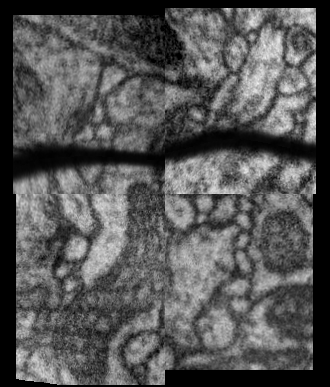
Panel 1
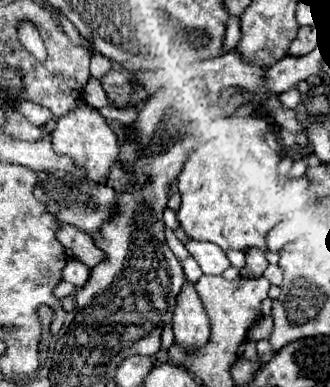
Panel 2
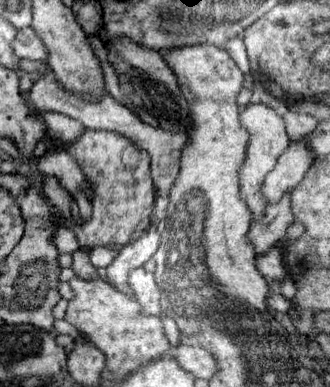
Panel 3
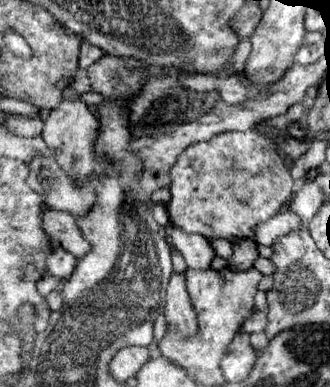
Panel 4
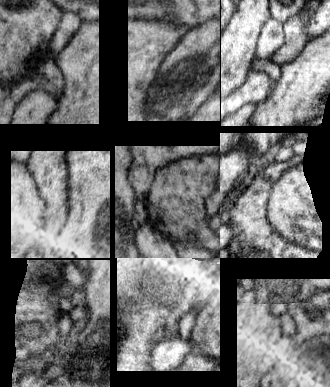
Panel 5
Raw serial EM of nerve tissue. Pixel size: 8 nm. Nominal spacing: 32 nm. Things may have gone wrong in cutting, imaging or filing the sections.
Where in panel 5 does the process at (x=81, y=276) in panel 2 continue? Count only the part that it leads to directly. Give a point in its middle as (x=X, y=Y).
(x=78, y=279)

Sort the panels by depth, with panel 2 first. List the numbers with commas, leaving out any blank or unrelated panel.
2, 4, 1, 3, 5

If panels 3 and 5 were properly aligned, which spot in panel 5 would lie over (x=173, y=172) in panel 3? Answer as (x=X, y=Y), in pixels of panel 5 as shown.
(x=131, y=178)

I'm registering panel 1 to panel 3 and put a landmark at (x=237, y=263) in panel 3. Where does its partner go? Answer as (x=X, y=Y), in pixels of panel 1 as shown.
(x=102, y=248)

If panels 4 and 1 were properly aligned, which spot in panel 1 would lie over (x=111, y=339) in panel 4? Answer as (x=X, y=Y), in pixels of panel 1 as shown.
(x=120, y=326)

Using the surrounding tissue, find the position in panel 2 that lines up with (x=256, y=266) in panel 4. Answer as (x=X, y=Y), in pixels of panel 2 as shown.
(x=265, y=275)

